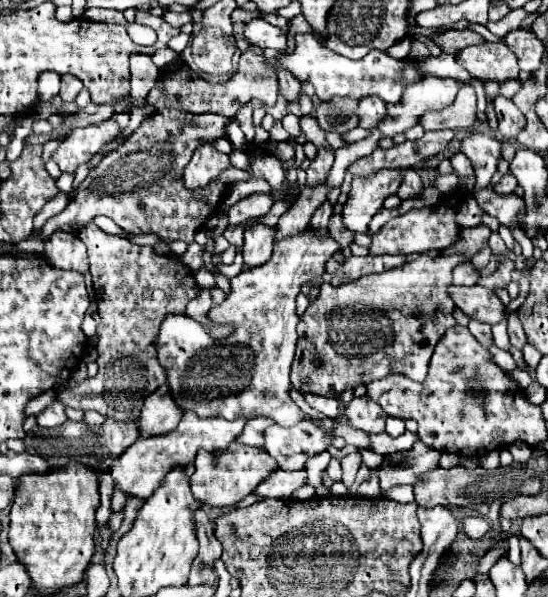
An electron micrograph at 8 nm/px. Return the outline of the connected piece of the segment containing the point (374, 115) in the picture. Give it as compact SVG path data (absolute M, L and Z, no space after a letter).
M366 96L358 102L356 112L358 112L358 126L370 130L370 126L374 126L374 122L378 122L382 114L386 114L386 104L378 96Z

